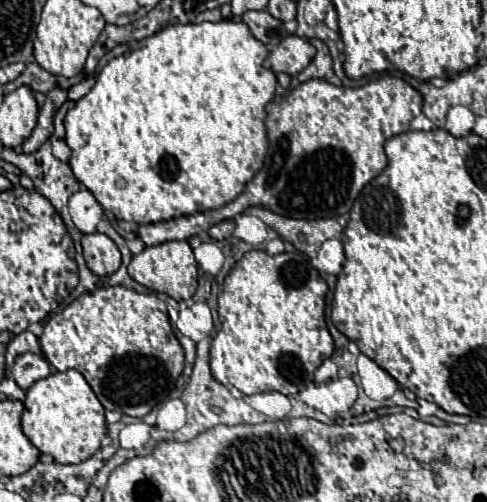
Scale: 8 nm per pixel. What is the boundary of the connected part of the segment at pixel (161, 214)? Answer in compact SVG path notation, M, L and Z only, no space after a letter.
M220 20L220 22L202 22L202 24L174 24L166 26L160 32L140 40L138 48L130 50L128 54L112 58L98 74L94 88L76 102L72 110L68 110L64 126L66 126L66 142L72 150L70 158L70 168L78 182L82 182L94 198L100 202L104 210L110 210L118 220L128 220L136 224L152 224L152 222L162 222L186 214L196 214L196 212L206 212L214 208L222 208L224 204L236 200L248 180L262 168L264 156L268 150L268 138L266 138L266 126L264 126L264 116L266 116L266 104L274 98L276 92L276 74L272 70L266 70L264 58L268 56L266 46L256 40L250 34L250 28L244 22L234 22L234 20Z

